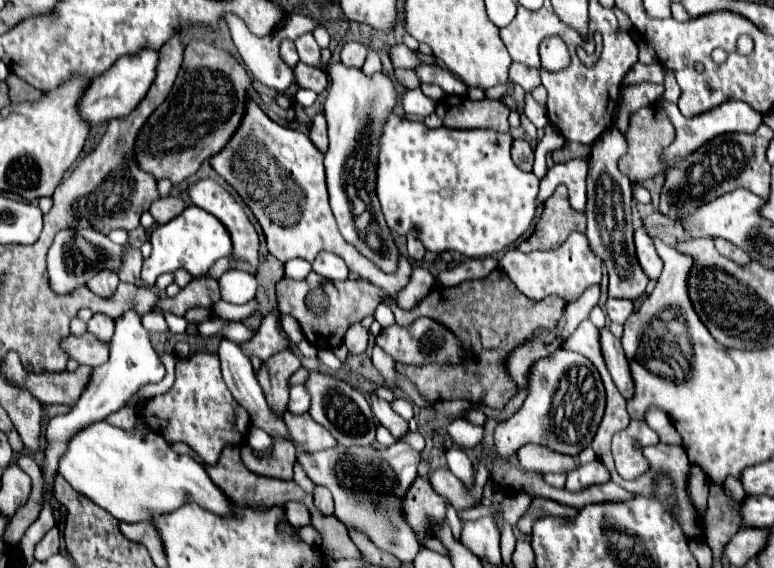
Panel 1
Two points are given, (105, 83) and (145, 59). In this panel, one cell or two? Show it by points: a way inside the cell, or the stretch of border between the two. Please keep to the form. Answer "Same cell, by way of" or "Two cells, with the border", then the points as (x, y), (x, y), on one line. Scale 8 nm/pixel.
Same cell, by way of (130, 73)

